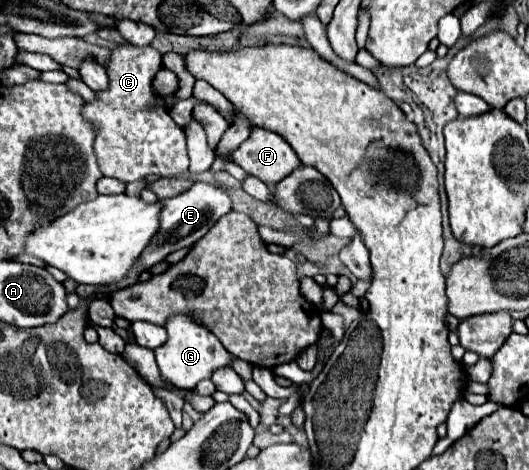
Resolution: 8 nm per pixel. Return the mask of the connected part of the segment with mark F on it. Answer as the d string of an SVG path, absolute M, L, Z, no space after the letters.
M252 126L248 140L232 152L232 160L266 184L276 184L300 166L296 152L278 134Z

